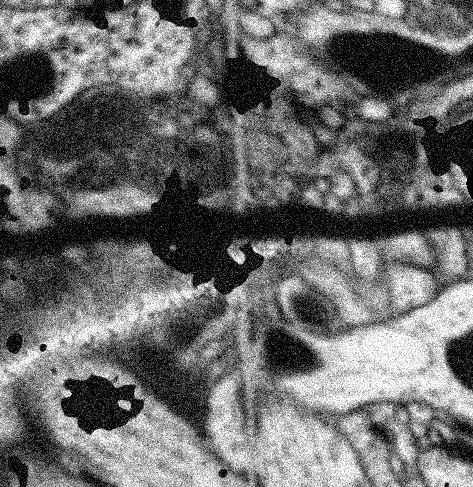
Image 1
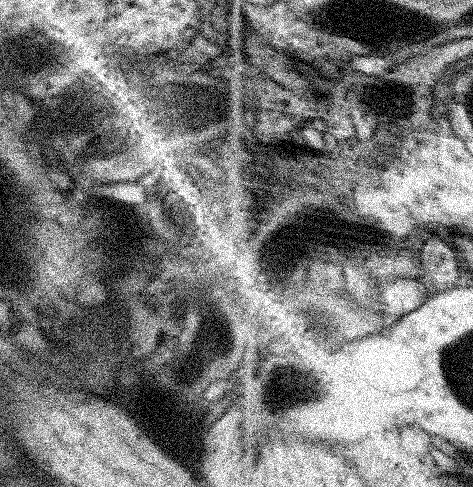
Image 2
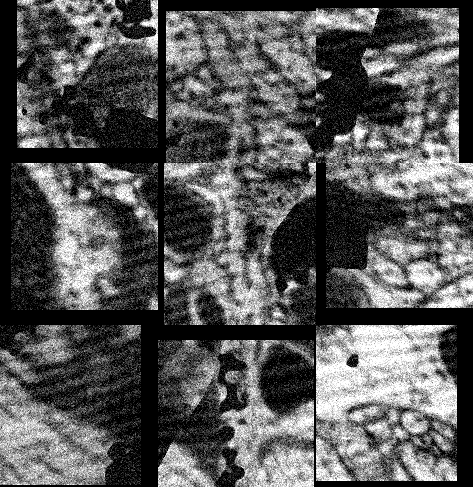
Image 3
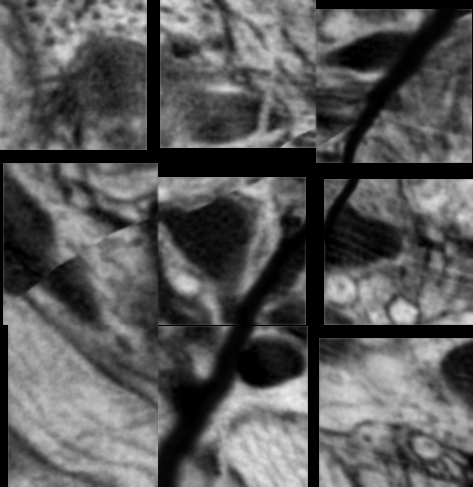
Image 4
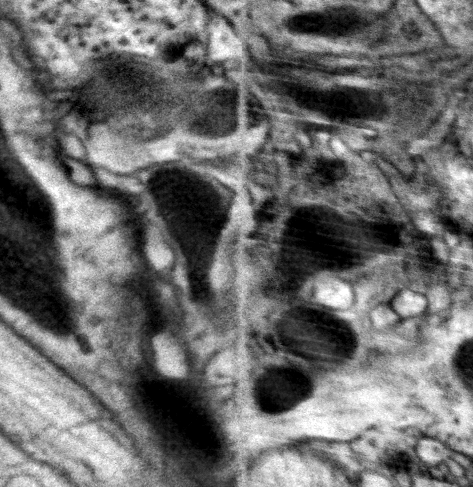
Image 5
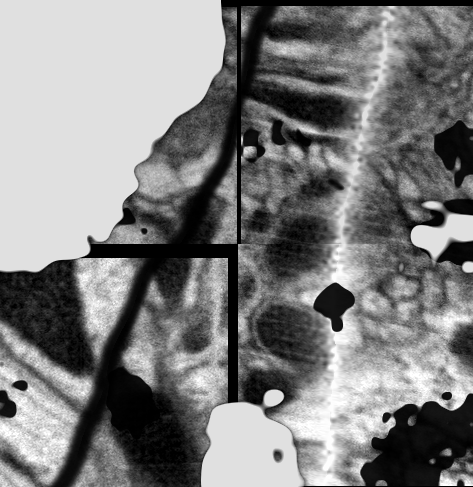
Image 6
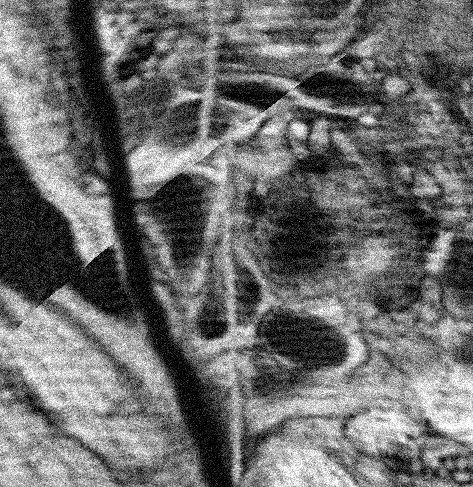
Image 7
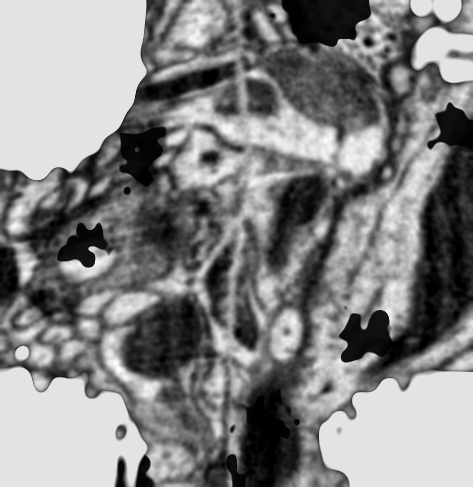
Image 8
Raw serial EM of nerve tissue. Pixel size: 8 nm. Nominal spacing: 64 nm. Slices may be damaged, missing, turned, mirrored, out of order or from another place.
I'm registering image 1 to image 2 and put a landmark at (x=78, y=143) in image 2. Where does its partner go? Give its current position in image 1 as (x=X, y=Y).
(x=69, y=167)

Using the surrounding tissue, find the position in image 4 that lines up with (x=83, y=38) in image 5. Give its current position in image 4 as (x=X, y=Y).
(x=80, y=23)

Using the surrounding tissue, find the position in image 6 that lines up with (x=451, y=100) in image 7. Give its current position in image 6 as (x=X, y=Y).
(x=438, y=97)

